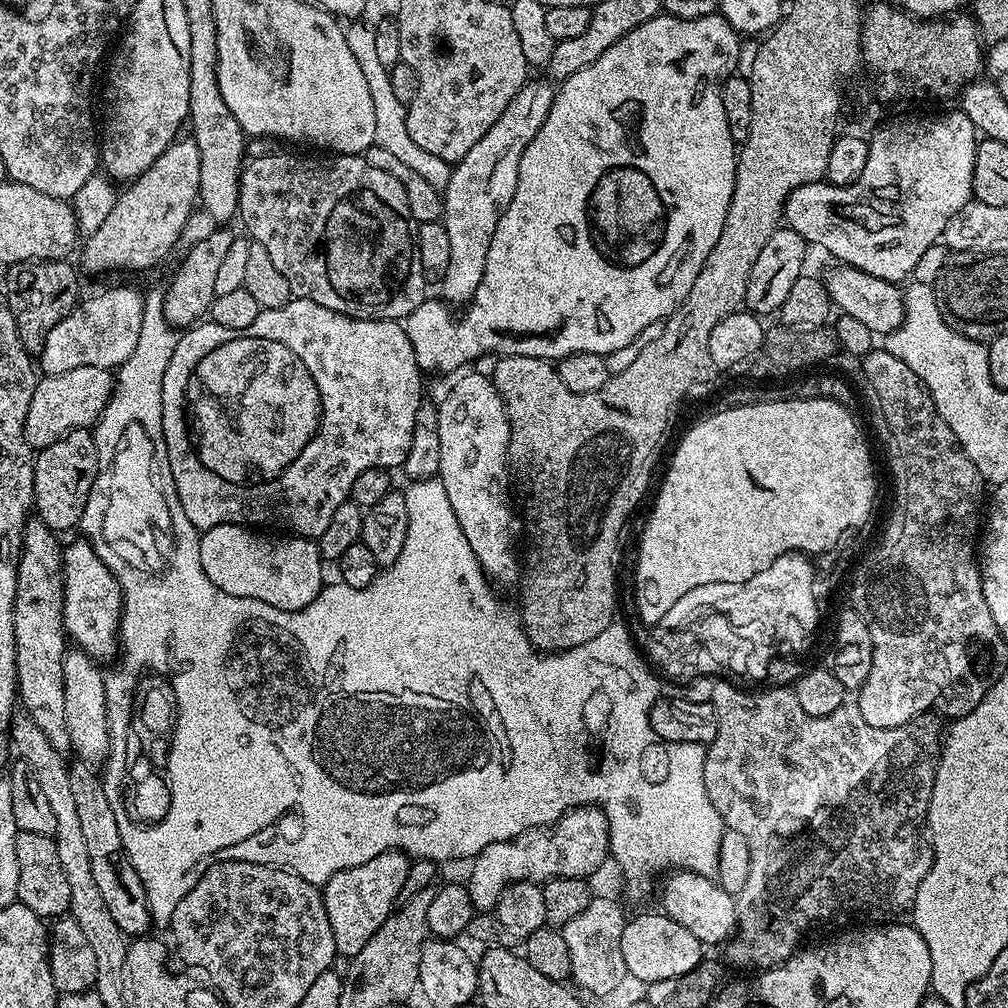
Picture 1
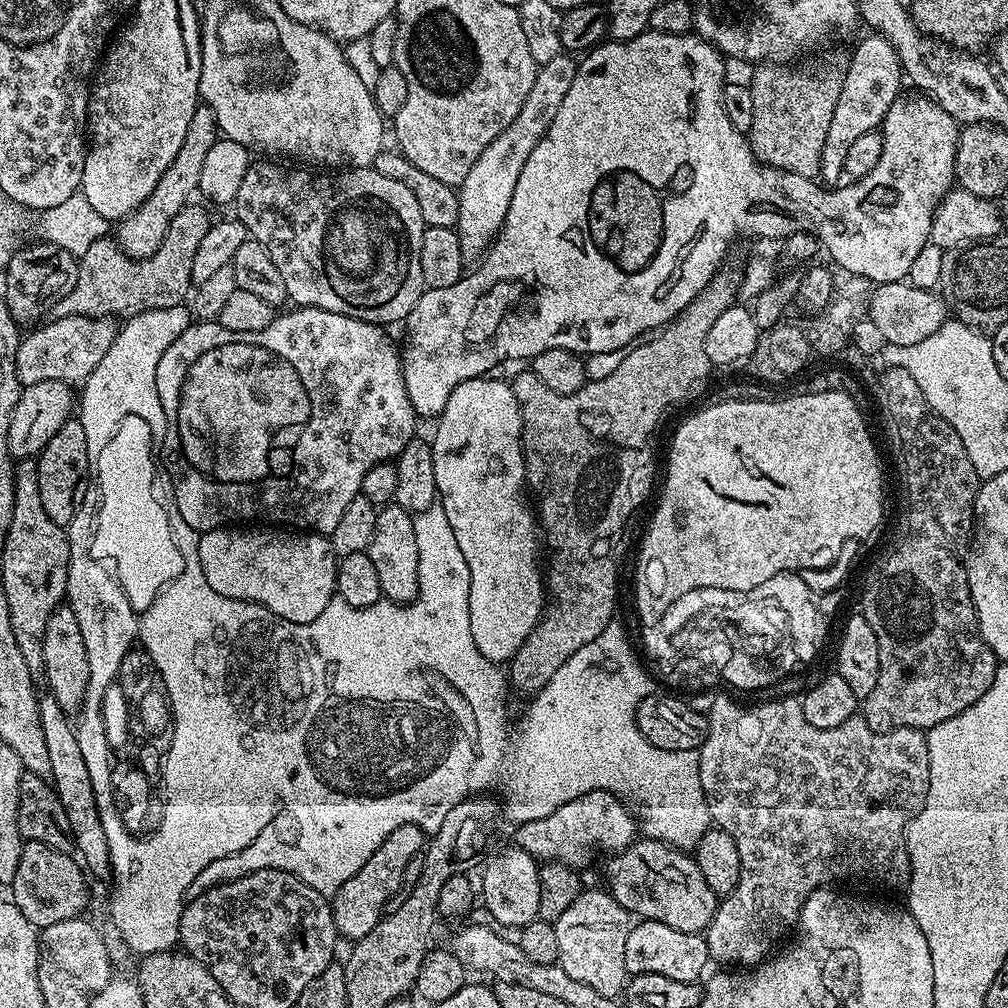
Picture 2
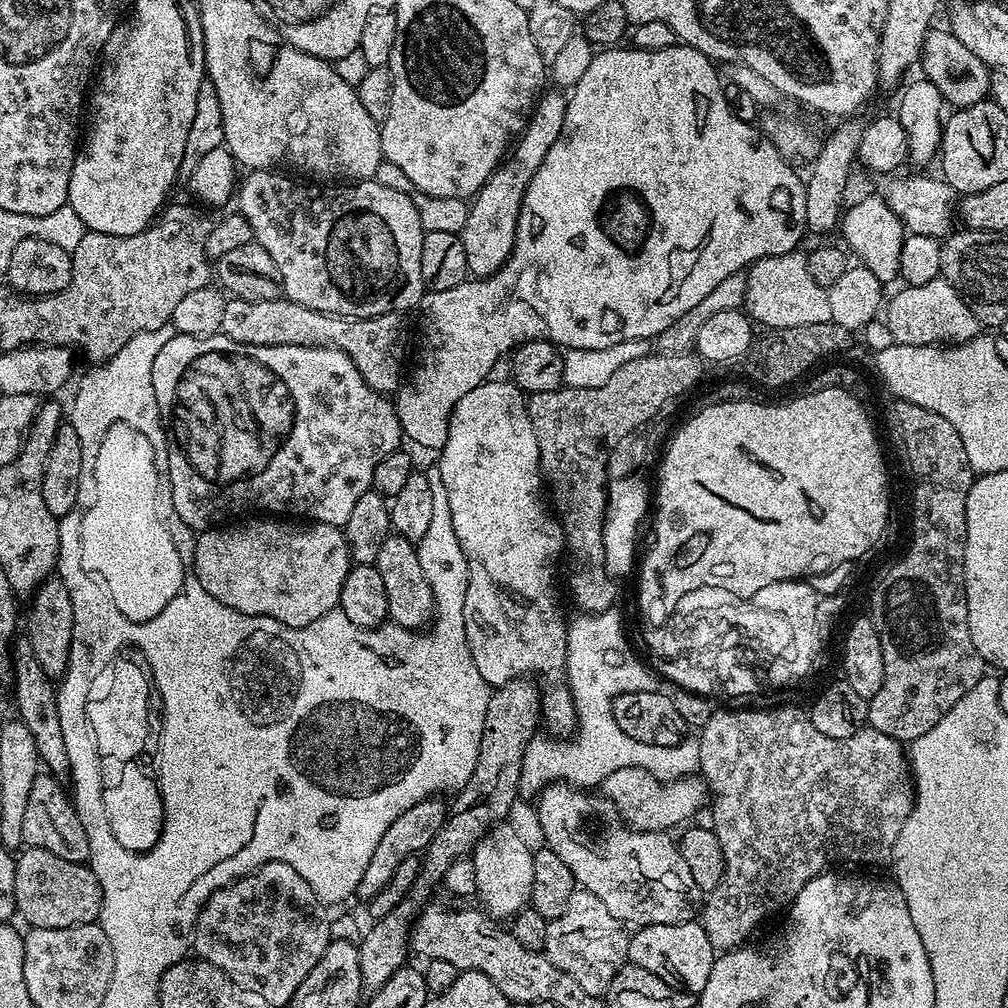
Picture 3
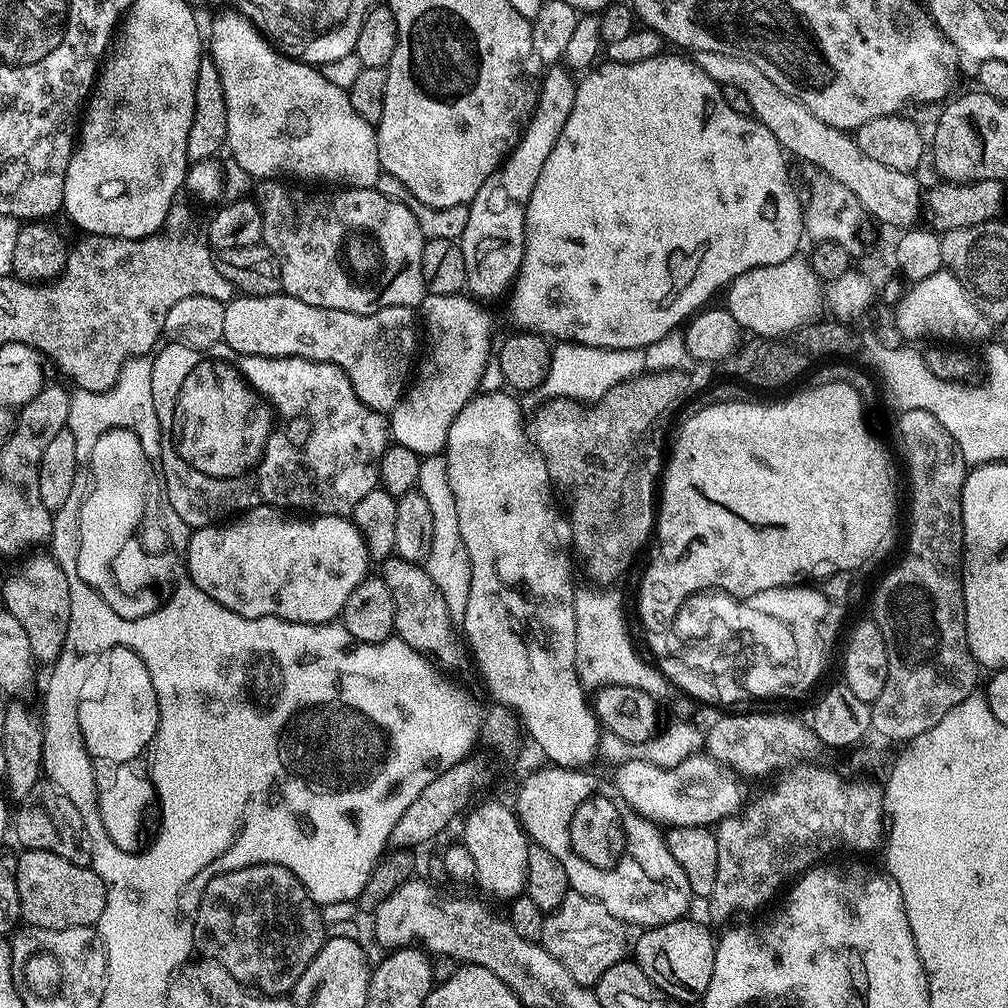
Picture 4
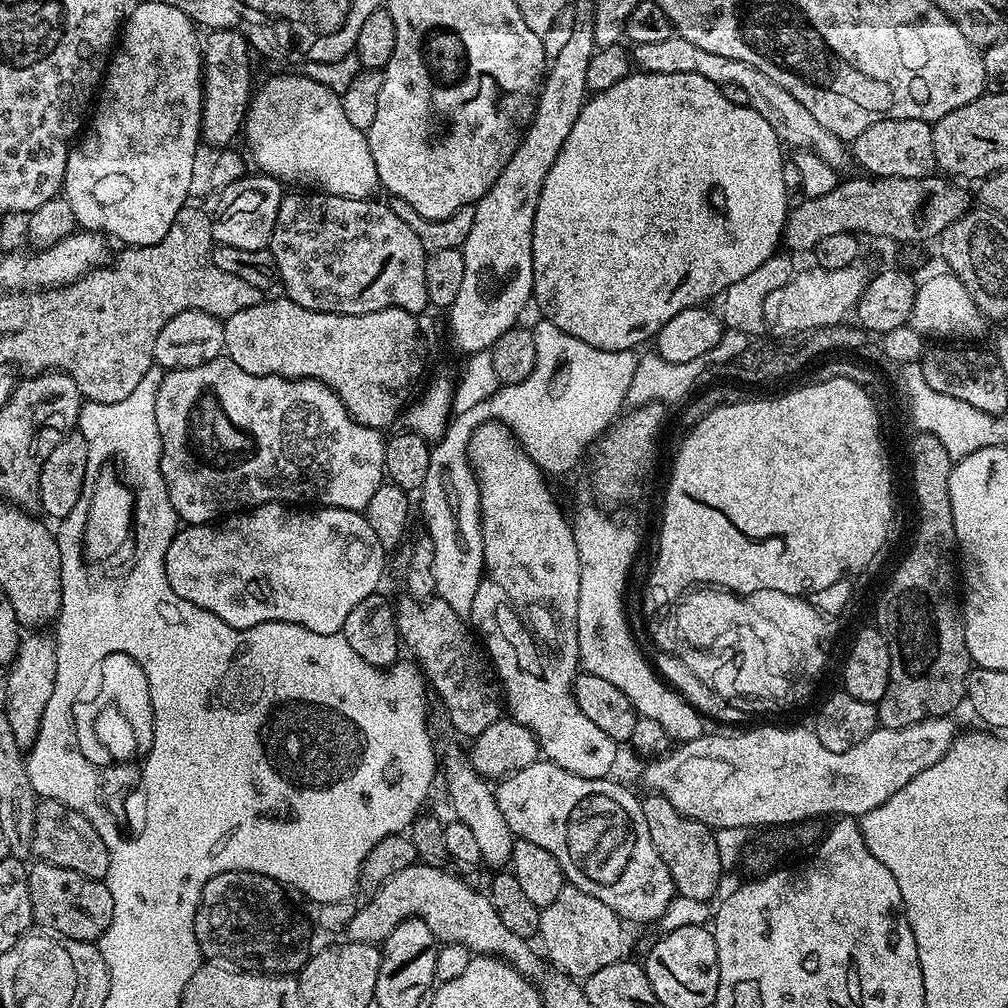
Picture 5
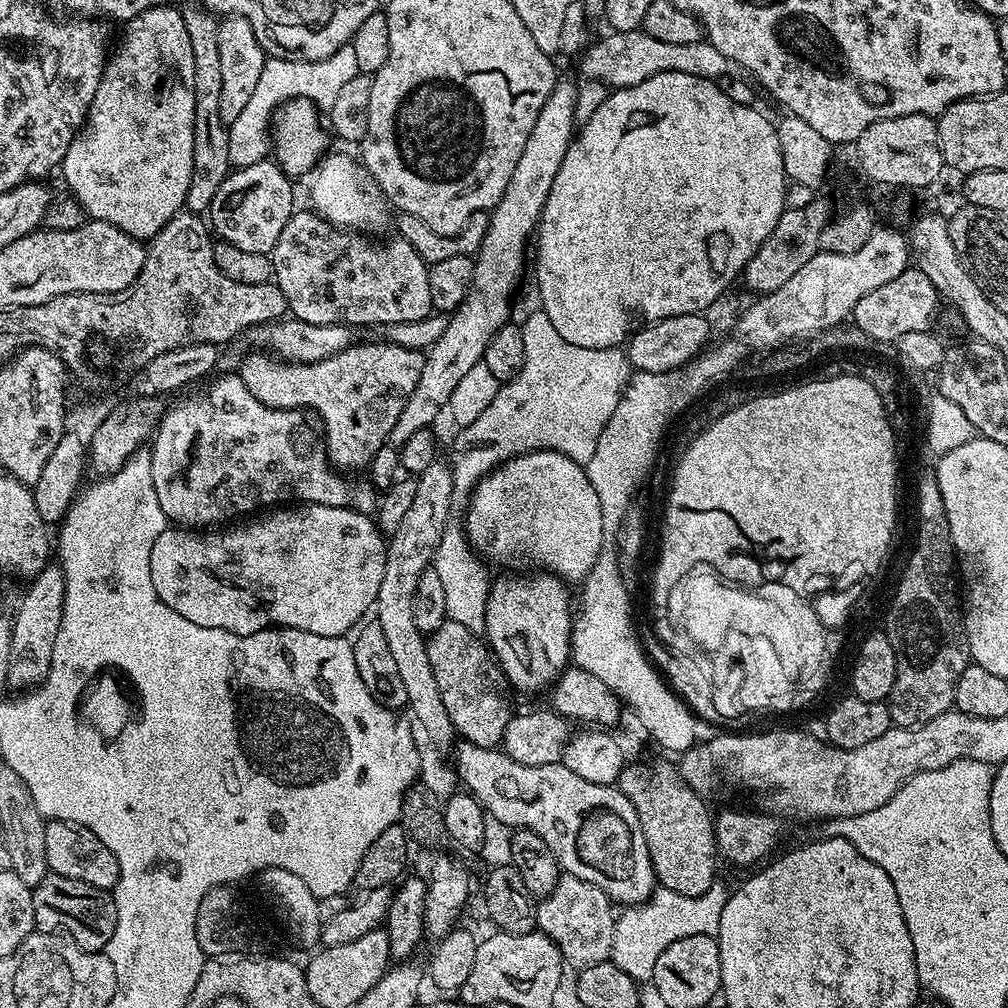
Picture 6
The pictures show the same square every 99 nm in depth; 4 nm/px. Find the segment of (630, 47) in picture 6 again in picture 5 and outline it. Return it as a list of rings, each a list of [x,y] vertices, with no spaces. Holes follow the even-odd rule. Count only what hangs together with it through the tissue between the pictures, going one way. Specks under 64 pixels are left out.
[[[673,34],[666,38],[666,42],[646,42],[635,45],[631,49],[630,55],[635,67],[642,72],[657,72],[658,74],[702,74],[702,78],[710,78],[710,82],[718,85],[729,84],[730,86],[742,86],[746,90],[750,101],[750,107],[766,122],[770,122],[770,130],[778,137],[781,145],[792,150],[807,150],[815,152],[818,158],[824,159],[830,167],[835,170],[842,169],[844,156],[846,160],[845,141],[839,140],[826,126],[822,126],[814,119],[814,114],[794,98],[778,82],[770,82],[762,70],[754,70],[746,62],[738,62],[738,58],[722,58],[722,54],[710,54],[710,50],[701,50],[699,46],[694,46],[694,42],[686,42],[686,38]]]

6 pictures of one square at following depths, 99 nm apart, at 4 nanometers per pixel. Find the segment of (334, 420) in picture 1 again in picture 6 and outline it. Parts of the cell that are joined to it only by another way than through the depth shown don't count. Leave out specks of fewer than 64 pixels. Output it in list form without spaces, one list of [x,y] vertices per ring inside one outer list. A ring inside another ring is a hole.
[[[239,374],[220,376],[205,392],[188,396],[173,408],[171,405],[160,417],[160,423],[150,440],[150,474],[154,474],[154,494],[158,494],[158,503],[169,521],[176,526],[220,526],[233,518],[285,502],[321,504],[365,514],[375,513],[378,492],[372,489],[370,481],[347,480],[344,477],[347,475],[333,467],[321,429],[315,423],[312,425],[308,416],[307,411],[299,408],[271,408],[258,402],[258,398],[246,390]]]

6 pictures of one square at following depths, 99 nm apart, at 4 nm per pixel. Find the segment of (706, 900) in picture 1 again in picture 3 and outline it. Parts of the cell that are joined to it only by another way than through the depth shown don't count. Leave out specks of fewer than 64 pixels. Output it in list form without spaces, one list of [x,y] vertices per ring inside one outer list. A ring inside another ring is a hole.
[[[563,782],[548,785],[539,793],[539,800],[540,809],[536,816],[540,819],[543,843],[554,850],[554,854],[558,854],[566,866],[570,866],[570,874],[574,874],[577,885],[583,891],[594,894],[594,898],[598,898],[598,902],[604,903],[606,910],[614,914],[614,918],[628,926],[643,926],[681,924],[697,915],[702,904],[700,887],[682,859],[679,843],[673,837],[671,840],[668,832],[636,832],[620,819],[614,802],[595,791],[585,791]]]

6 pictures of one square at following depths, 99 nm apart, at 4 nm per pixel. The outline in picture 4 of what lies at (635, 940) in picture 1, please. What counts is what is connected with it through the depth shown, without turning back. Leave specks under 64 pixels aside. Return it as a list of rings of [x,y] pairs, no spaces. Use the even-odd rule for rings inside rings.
[[[692,918],[666,922],[657,928],[649,928],[639,933],[636,940],[636,965],[673,1001],[692,1004],[703,1001],[704,992],[710,986],[710,974],[714,974],[714,954],[716,940]]]

